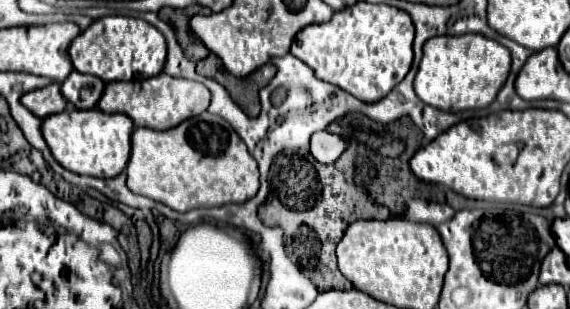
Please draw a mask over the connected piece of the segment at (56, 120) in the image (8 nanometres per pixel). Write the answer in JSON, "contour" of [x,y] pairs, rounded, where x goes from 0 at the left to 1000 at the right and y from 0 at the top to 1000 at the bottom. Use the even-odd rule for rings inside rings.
{"contour":[[[118,340],[114,359],[79,379],[72,424],[96,521],[128,560],[195,579],[205,573],[226,521],[233,392],[223,372],[184,372],[174,353],[142,359]]]}

